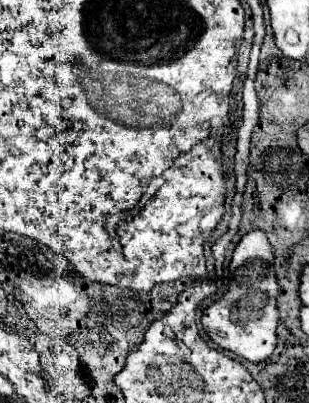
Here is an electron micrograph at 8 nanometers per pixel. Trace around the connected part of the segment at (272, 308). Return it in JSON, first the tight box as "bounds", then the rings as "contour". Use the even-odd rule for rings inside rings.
{"bounds":[202,230,278,362],"contour":[[[252,230],[240,238],[232,252],[230,262],[230,288],[222,298],[212,302],[202,312],[202,326],[208,338],[250,362],[262,362],[270,358],[276,348],[276,326],[278,326],[278,282],[274,274],[274,254],[262,230]]]}

